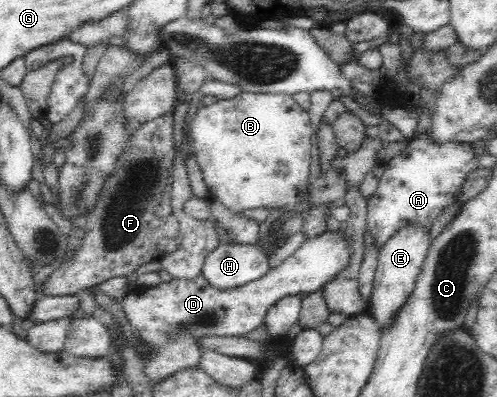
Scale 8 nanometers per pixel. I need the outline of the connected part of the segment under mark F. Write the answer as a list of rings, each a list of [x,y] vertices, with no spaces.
[[[173,112],[167,113],[166,115],[157,117],[152,121],[140,124],[138,129],[133,131],[133,135],[127,139],[123,151],[119,153],[119,157],[115,160],[115,169],[109,177],[105,177],[103,181],[103,187],[99,190],[95,203],[91,206],[88,211],[88,217],[86,219],[86,225],[84,226],[86,232],[85,237],[82,238],[81,246],[74,252],[75,255],[68,257],[56,270],[54,270],[46,279],[41,283],[40,289],[38,290],[38,297],[57,297],[62,295],[73,295],[79,294],[82,290],[87,289],[91,286],[97,286],[109,278],[114,277],[125,277],[132,271],[135,271],[140,265],[145,263],[151,263],[151,261],[160,261],[161,258],[166,257],[179,249],[182,243],[181,231],[179,230],[178,218],[173,214],[171,205],[171,191],[174,183],[174,166],[173,157],[175,155],[174,140],[173,140]]]

